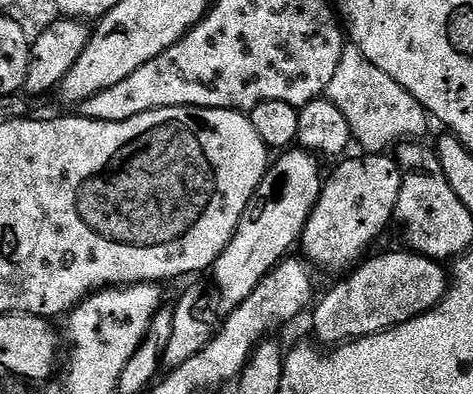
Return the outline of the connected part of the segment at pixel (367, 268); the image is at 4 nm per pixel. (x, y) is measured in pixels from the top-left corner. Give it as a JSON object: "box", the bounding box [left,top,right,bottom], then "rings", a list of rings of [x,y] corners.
{"box":[312,251,451,346],"rings":[[[404,251],[370,255],[348,275],[338,279],[341,281],[322,300],[320,297],[316,301],[312,312],[313,332],[317,335],[318,345],[340,346],[350,340],[386,332],[430,312],[444,298],[451,283],[450,273],[446,269],[444,272],[441,269],[444,267],[430,256]]]}

